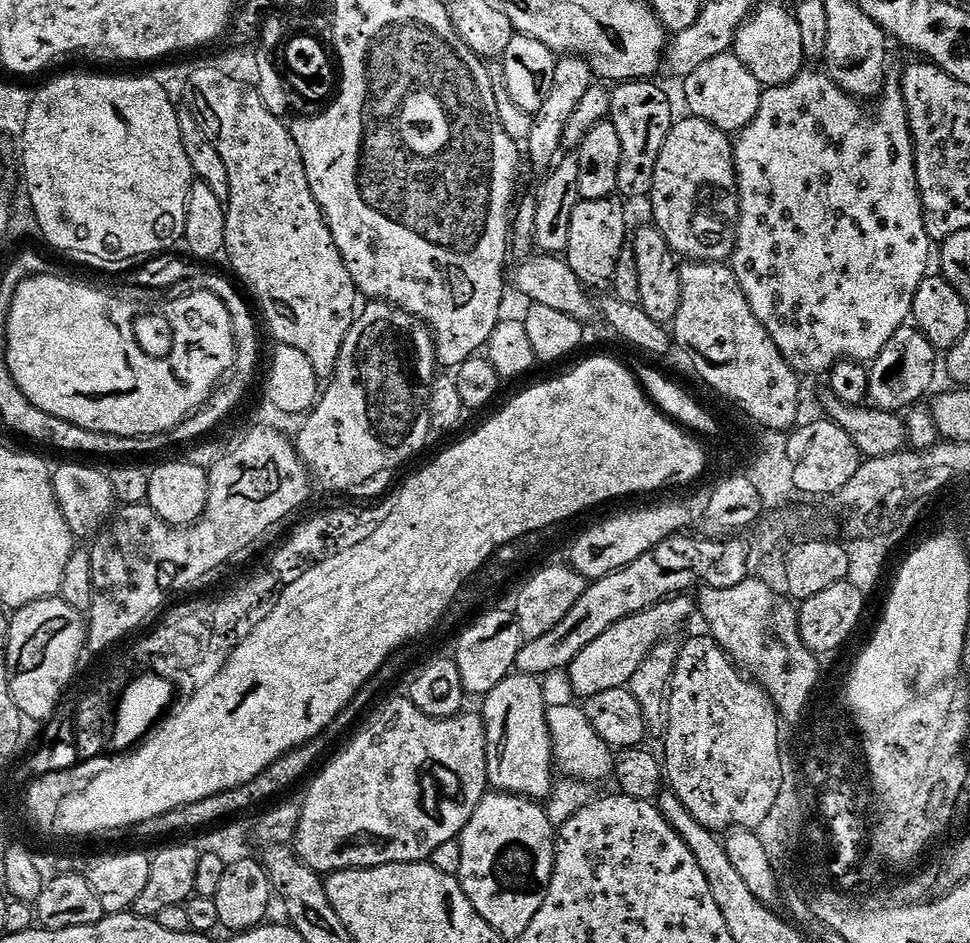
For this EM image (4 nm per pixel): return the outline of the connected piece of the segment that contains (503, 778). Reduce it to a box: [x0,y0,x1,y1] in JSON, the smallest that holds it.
[483,674,554,802]

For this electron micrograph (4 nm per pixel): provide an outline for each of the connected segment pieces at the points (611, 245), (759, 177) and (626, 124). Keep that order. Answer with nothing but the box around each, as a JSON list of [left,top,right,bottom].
[[566,195,630,290],[730,70,934,374],[610,78,674,201]]

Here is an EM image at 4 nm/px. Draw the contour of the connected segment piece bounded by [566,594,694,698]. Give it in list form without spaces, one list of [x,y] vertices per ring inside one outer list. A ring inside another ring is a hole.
[[[673,594],[667,600],[661,600],[660,603],[650,606],[633,616],[622,618],[622,622],[614,622],[606,634],[598,634],[578,658],[569,664],[566,669],[566,677],[572,683],[574,691],[580,695],[580,698],[587,698],[598,694],[602,690],[614,690],[631,685],[638,666],[646,662],[646,654],[654,650],[660,641],[671,637],[672,631],[679,624],[684,624],[694,614],[694,600],[688,594]]]

